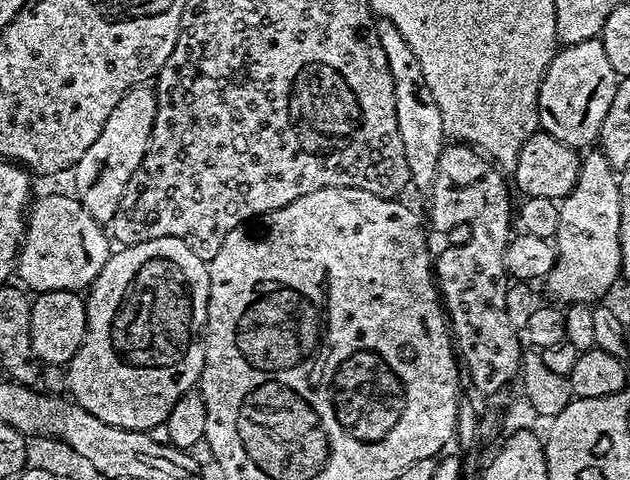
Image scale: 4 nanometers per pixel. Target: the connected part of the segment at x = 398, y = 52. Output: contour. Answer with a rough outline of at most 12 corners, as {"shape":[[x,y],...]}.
{"shape":[[375,28],[397,97],[411,183],[430,189],[445,146],[441,108],[401,29]]}

